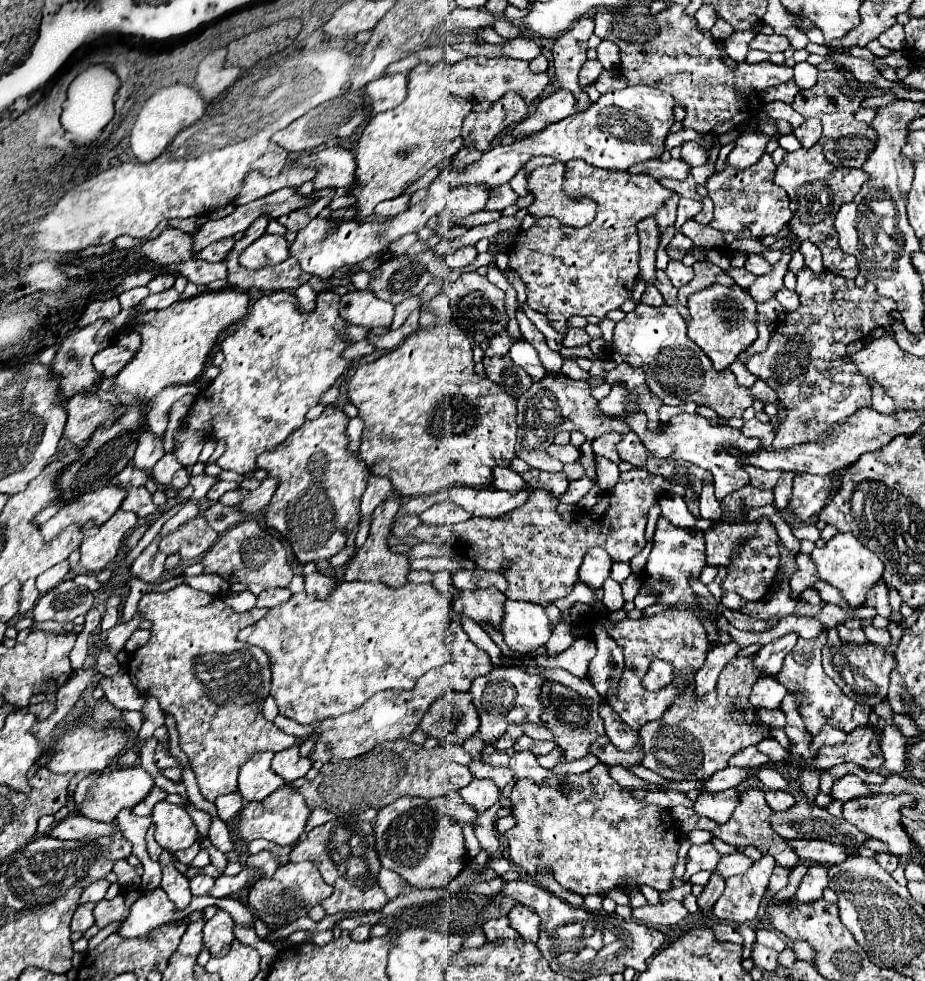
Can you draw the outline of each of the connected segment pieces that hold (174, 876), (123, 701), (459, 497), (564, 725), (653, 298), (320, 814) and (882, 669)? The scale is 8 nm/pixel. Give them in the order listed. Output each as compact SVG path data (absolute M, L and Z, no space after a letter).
M162 850L160 854L160 866L162 866L162 890L168 894L168 898L178 906L178 908L186 908L190 904L190 886L188 886L188 878L184 878L172 860L172 854L168 850Z
M120 670L112 678L102 676L100 680L96 680L94 686L100 686L106 694L106 700L110 704L114 704L118 710L142 710L144 696L140 696L140 692L136 692L126 670Z
M524 484L522 490L516 494L510 494L506 490L476 490L468 486L452 486L450 498L464 510L468 510L472 516L484 516L484 518L496 518L512 508L520 508L530 494L536 490L532 484Z
M542 684L540 686L540 702L544 706L540 718L544 722L544 726L552 732L556 746L562 750L562 762L572 762L578 758L584 758L588 754L590 744L604 734L604 722L600 720L598 714L598 702L592 698L584 698L578 692L574 692L572 688L564 686L564 684Z
M650 284L650 286L646 288L646 292L642 294L642 302L644 302L644 304L654 306L654 304L664 304L664 298L662 298L662 296L660 296L660 292Z
M314 808L314 810L310 812L310 816L308 816L308 822L306 822L306 828L304 828L304 834L300 836L300 840L304 840L306 834L308 834L312 828L316 828L316 826L320 826L320 824L326 824L326 822L330 822L330 820L336 820L336 818L338 818L338 816L332 814L332 812L328 812L328 810Z
M888 622L888 632L890 632L890 646L884 648L884 646L878 646L878 644L872 644L872 642L866 642L866 644L860 644L860 646L850 646L846 642L840 640L836 628L830 628L828 630L828 642L826 642L826 648L822 650L822 666L824 666L824 672L828 672L828 676L840 686L840 688L848 688L850 694L862 694L864 700L868 704L878 704L880 700L886 700L886 694L888 694L888 682L890 682L890 672L894 670L896 662L894 662L894 650L904 634L906 626L902 622Z

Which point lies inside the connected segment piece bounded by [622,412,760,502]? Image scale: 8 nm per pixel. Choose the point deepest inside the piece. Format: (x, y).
(689, 437)

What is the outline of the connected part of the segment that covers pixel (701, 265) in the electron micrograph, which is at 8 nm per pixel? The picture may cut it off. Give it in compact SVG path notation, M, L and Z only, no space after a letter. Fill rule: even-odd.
M696 262L692 268L694 268L694 280L678 292L678 298L680 298L682 304L686 304L686 298L690 294L700 292L700 290L712 286L714 282L724 284L724 286L732 286L734 284L734 280L724 270L720 270L718 266L714 266L710 262Z

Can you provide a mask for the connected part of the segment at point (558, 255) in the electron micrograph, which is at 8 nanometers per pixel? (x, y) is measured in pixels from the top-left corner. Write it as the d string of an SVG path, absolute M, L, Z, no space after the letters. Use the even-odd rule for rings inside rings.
M570 160L564 172L566 196L578 200L582 196L596 202L596 218L584 228L568 228L558 220L540 218L532 228L520 230L508 248L508 264L526 284L526 304L544 314L548 324L566 336L568 318L598 316L620 310L638 278L639 249L636 224L654 216L668 196L674 192L660 186L648 174L630 176L628 172L604 172L582 160Z

